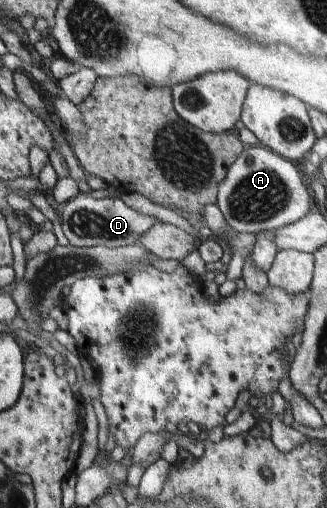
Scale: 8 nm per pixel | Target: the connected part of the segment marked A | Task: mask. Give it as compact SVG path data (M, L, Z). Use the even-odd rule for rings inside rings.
M261 144L246 146L245 152L228 167L224 180L217 185L214 204L233 231L254 235L295 223L311 208L309 192L303 186L297 168Z

